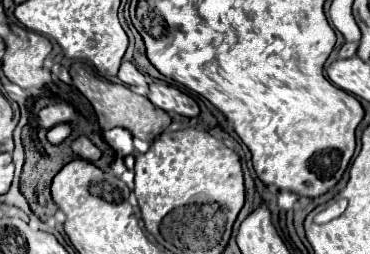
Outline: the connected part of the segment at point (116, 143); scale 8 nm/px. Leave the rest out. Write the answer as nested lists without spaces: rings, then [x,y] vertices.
[[[111,128],[107,132],[103,132],[107,144],[121,156],[127,156],[133,152],[133,140],[131,140],[131,132],[125,128]]]

